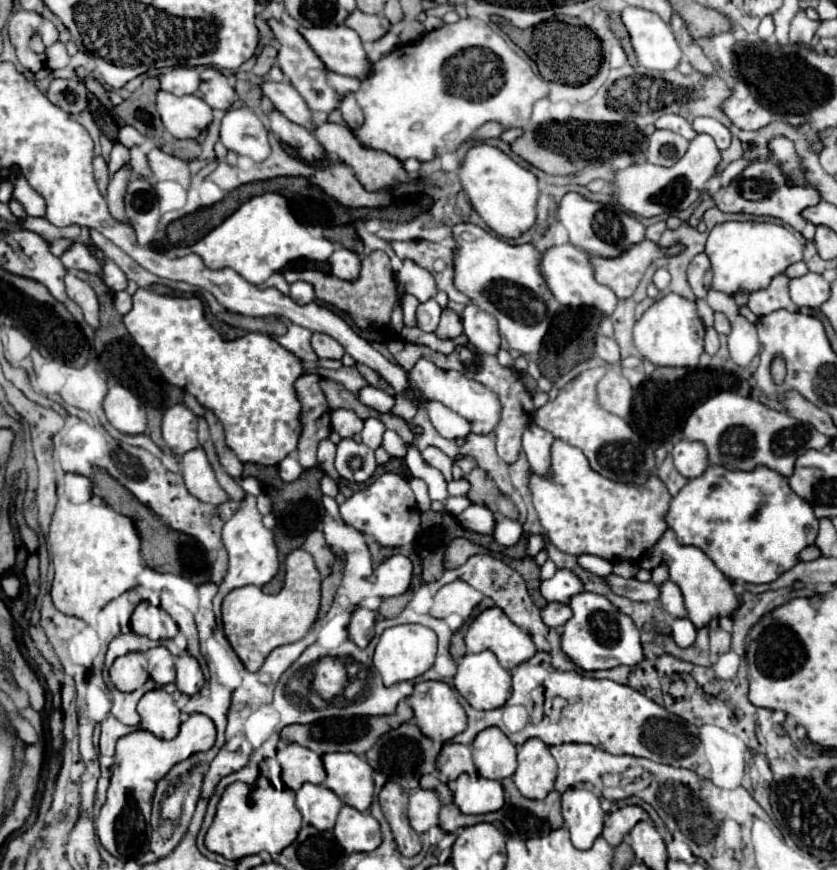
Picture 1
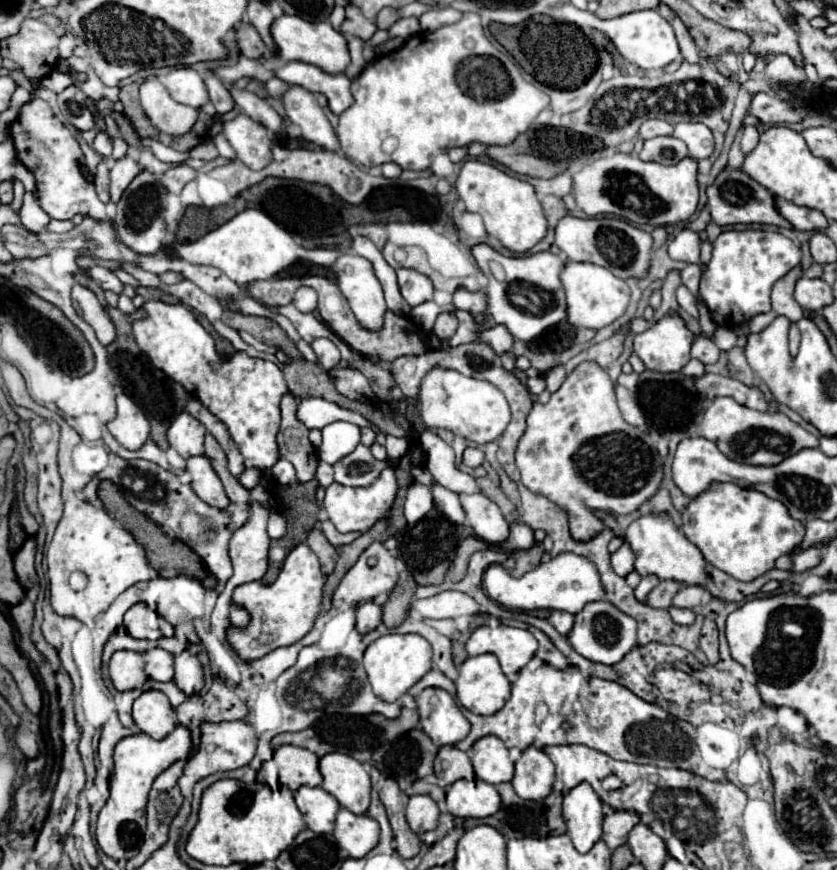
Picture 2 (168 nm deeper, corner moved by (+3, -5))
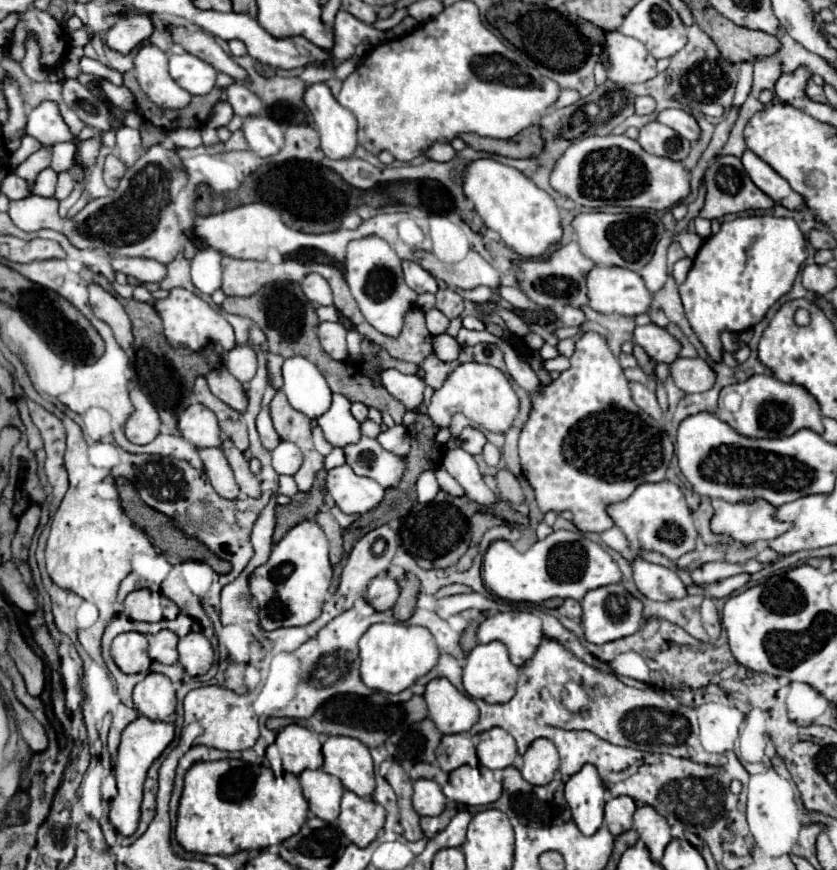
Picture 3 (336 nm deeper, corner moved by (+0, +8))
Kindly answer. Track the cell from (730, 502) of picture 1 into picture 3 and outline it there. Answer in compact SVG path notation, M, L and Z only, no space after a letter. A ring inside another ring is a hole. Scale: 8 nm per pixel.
M714 498L714 500L710 500L710 504L714 508L714 516L710 520L712 534L728 536L742 546L750 546L756 542L768 542L768 540L778 538L780 534L784 534L788 530L788 522L780 522L776 518L778 508L772 506L770 502L764 502L764 498L756 498L754 502L736 502L736 504Z

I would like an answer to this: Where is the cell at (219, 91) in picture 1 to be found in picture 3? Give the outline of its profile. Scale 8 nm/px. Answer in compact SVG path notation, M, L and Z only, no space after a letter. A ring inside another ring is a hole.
M234 82L232 86L228 86L226 100L232 104L234 112L236 112L238 116L242 116L242 118L260 114L260 110L262 110L262 102L260 102L260 98L258 98L248 86L238 84L238 82Z

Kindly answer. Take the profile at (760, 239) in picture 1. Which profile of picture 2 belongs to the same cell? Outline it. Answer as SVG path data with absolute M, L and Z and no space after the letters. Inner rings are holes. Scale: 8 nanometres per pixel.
M729 229L713 245L713 257L701 275L697 301L709 309L711 319L719 327L733 329L759 313L767 313L773 285L801 263L801 249L777 231Z

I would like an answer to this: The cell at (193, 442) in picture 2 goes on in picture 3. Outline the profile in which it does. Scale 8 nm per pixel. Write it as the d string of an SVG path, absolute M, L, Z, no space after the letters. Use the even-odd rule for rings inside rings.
M190 404L178 414L178 430L196 448L220 446L222 442L216 414L202 404Z

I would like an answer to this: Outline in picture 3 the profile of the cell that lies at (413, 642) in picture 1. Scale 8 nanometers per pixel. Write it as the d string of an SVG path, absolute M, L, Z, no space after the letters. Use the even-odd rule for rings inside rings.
M374 624L360 638L360 670L368 688L398 694L414 684L420 676L428 674L438 662L438 646L422 626L412 624Z

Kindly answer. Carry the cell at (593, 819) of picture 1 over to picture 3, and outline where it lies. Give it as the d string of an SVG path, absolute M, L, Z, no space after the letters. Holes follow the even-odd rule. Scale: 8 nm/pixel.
M586 764L565 784L564 796L576 826L584 836L592 836L604 820L606 788L592 764Z

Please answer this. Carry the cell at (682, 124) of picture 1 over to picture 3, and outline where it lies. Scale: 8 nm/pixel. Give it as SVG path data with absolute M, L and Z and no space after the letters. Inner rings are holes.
M642 96L642 98L636 98L634 108L636 108L636 114L640 114L640 116L654 114L654 110L656 110L656 102L654 102L654 98L650 98L650 96Z

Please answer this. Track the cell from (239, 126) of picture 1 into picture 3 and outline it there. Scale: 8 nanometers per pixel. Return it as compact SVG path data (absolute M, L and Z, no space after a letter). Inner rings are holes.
M266 114L244 118L242 132L244 132L244 138L246 138L250 150L254 154L258 154L260 158L268 158L268 156L278 154L284 144L282 128L278 126L278 122L274 122Z

